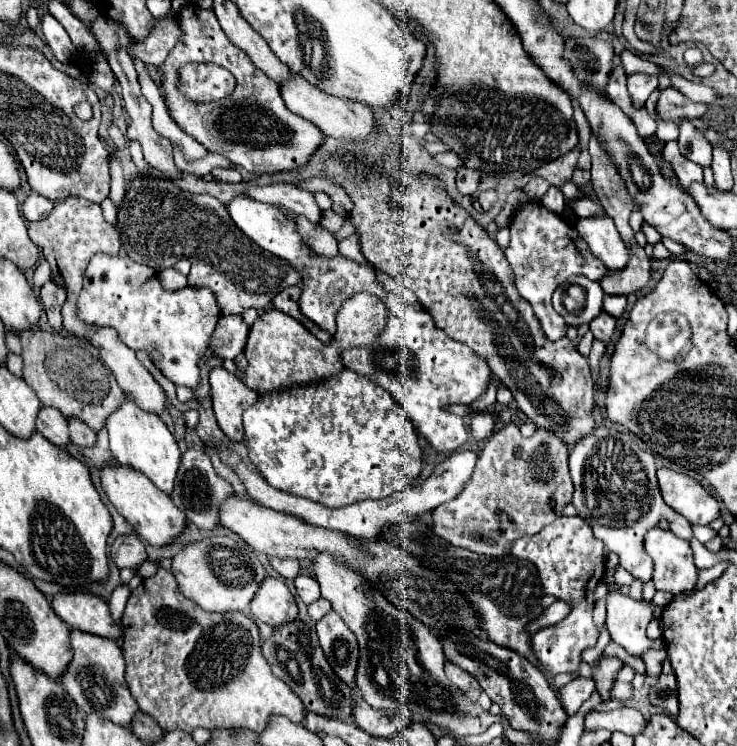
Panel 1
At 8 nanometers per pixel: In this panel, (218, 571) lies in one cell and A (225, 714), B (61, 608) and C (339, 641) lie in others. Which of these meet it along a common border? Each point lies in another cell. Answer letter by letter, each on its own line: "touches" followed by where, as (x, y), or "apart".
A: touches (198, 604)
B: apart
C: apart

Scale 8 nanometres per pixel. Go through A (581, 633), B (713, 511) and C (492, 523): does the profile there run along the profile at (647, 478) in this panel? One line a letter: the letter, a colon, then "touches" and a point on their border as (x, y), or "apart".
A: touches (593, 532)
B: touches (666, 503)
C: touches (570, 475)

